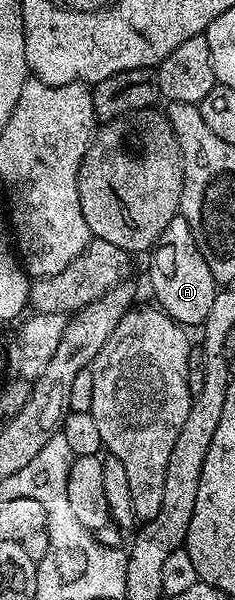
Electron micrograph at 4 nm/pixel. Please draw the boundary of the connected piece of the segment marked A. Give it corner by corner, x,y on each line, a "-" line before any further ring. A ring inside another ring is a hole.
175,217
167,228
163,228
151,257
149,282
157,297
156,305
180,326
200,327
207,320
207,312
211,312
211,304
215,304
219,283
211,276
211,268
207,268
207,260
203,260
203,252
199,252
199,244
195,244
195,236
191,236
191,228
185,218

